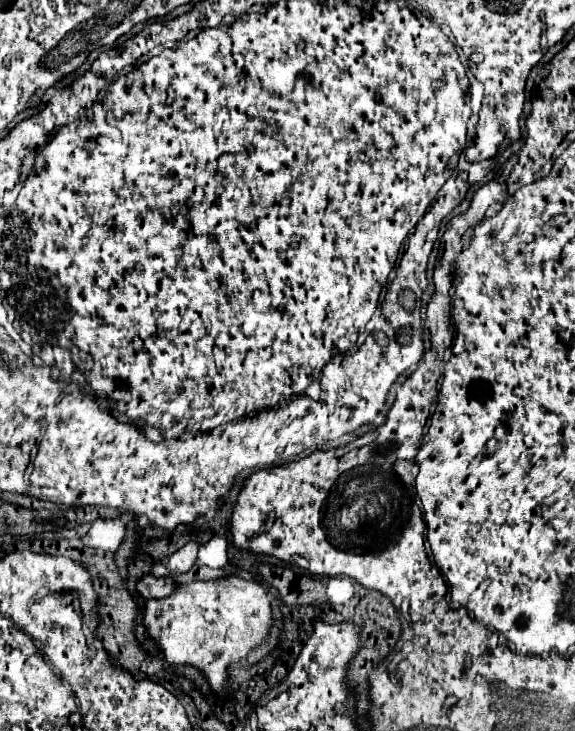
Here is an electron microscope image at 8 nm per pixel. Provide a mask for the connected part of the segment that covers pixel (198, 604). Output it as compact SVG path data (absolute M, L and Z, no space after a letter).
M238 576L180 584L178 590L162 600L148 600L144 624L148 634L158 642L170 664L192 664L200 668L212 690L222 698L230 696L224 688L228 666L246 656L266 636L272 622L270 598L266 588L256 580Z

